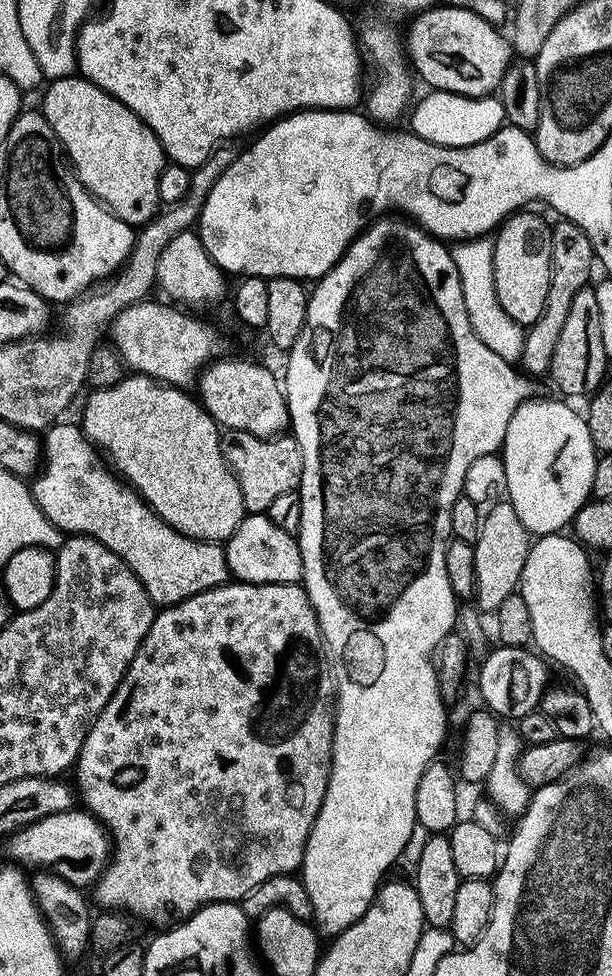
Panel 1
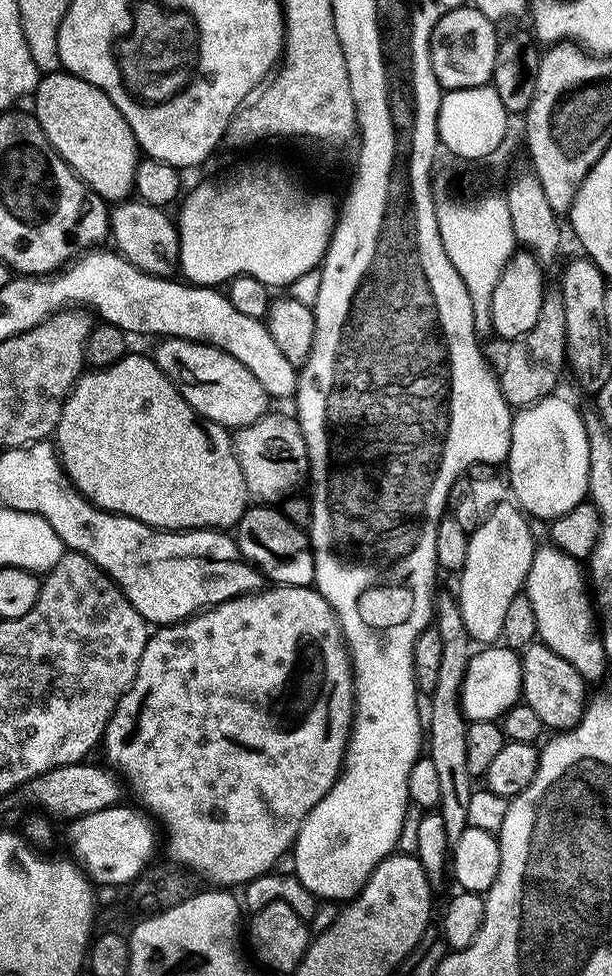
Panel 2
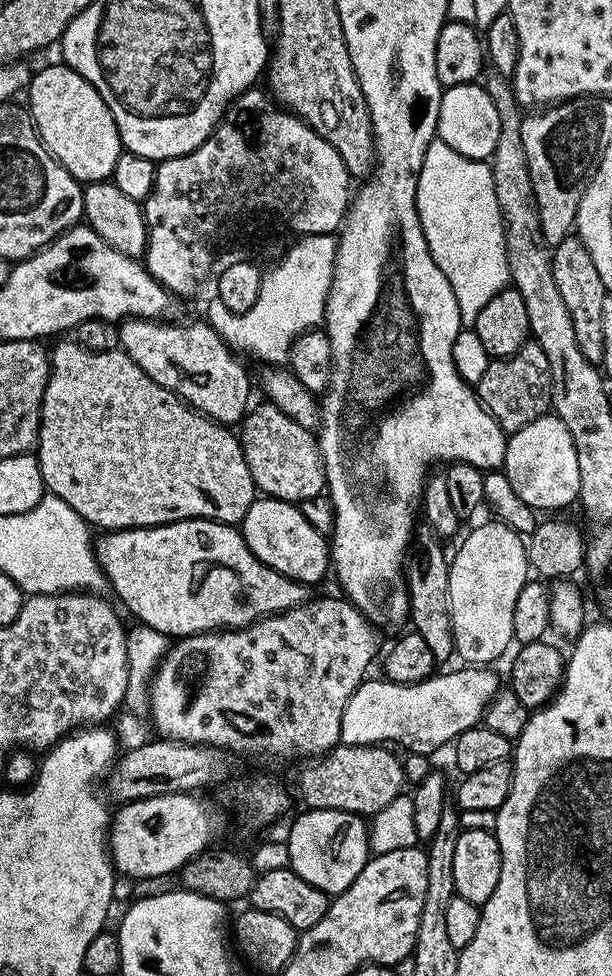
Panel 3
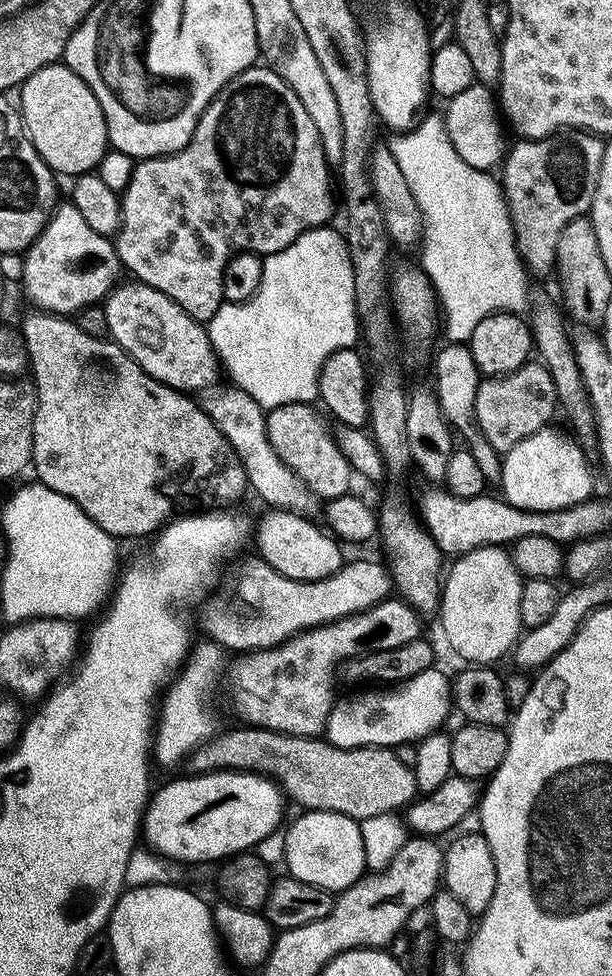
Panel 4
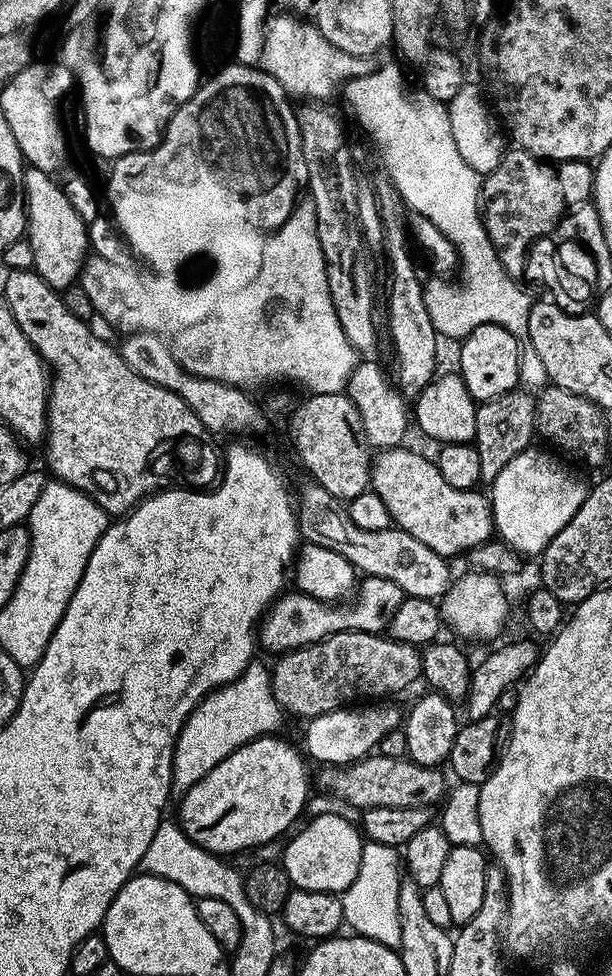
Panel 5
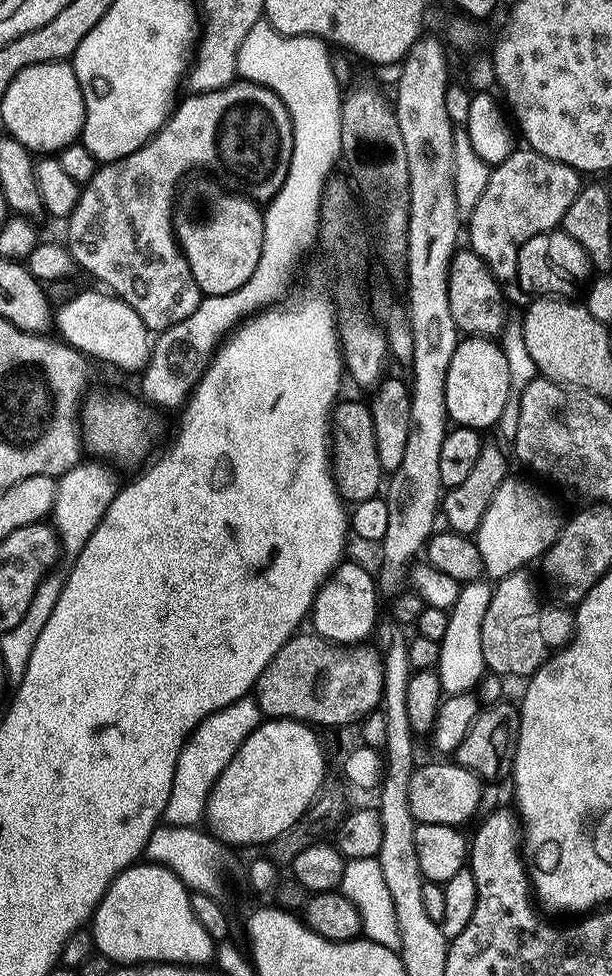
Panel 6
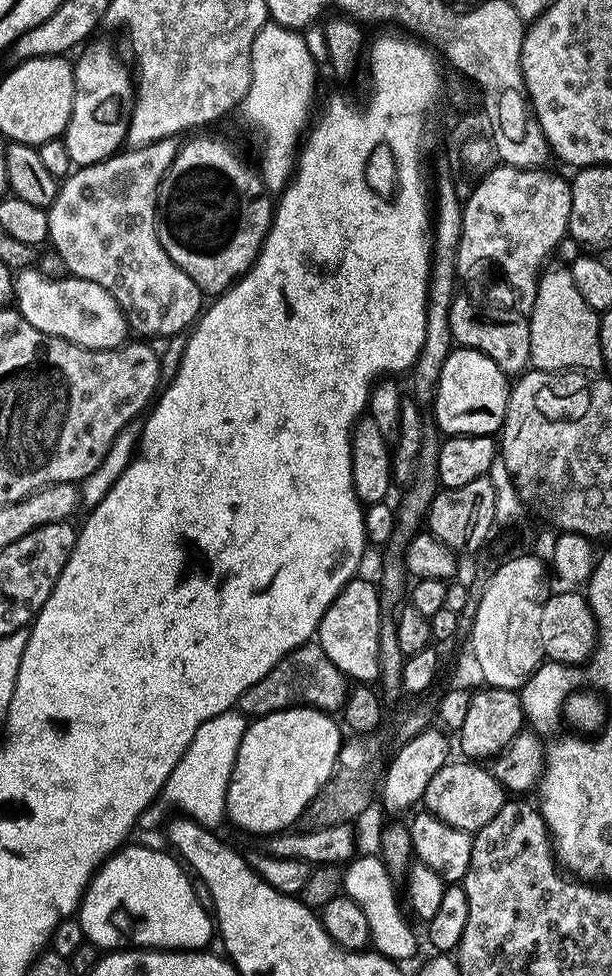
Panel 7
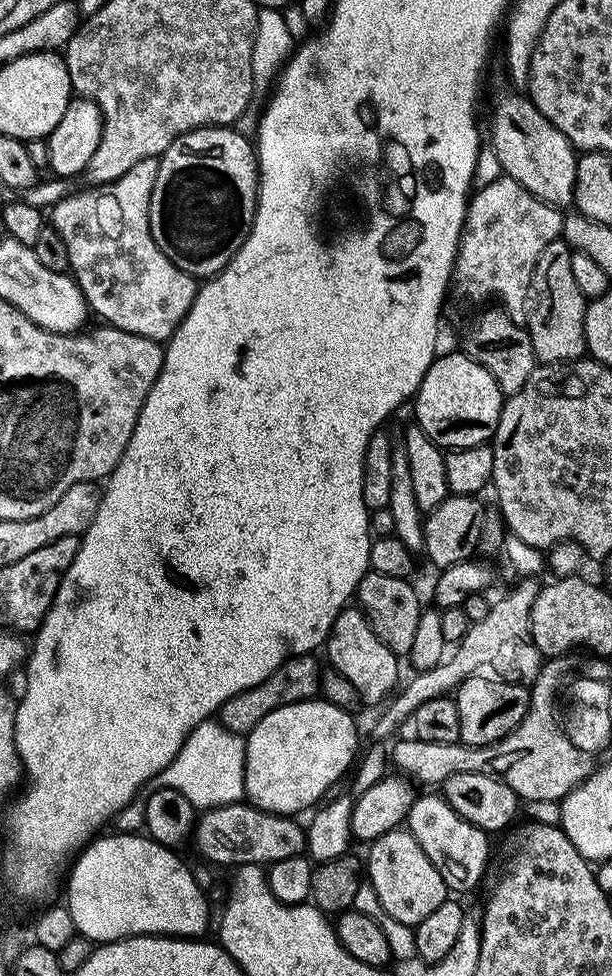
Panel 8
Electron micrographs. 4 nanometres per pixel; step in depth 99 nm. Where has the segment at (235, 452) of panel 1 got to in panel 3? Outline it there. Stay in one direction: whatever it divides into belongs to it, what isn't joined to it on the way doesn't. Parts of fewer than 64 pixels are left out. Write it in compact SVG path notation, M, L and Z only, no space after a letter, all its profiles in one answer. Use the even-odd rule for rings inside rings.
M261 402L257 408L255 405L244 417L238 435L240 445L244 448L246 466L250 466L257 489L265 497L299 502L325 491L324 459L320 457L317 437L298 426L294 418L282 414L278 406L267 402Z

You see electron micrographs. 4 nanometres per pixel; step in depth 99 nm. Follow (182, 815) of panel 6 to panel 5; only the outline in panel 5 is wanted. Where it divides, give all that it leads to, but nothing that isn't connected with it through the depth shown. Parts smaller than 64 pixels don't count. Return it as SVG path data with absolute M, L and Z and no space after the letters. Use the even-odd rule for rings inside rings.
M259 662L248 664L244 667L244 673L241 676L237 676L229 684L223 684L221 688L217 688L203 697L188 716L188 721L184 723L180 737L176 739L176 750L172 754L173 789L180 794L189 792L199 780L206 778L206 774L210 774L210 770L214 770L214 766L218 766L218 762L222 762L231 752L238 750L249 740L279 733L281 731L280 723L284 719L286 719L285 713L272 693L272 673L269 665L259 664Z

